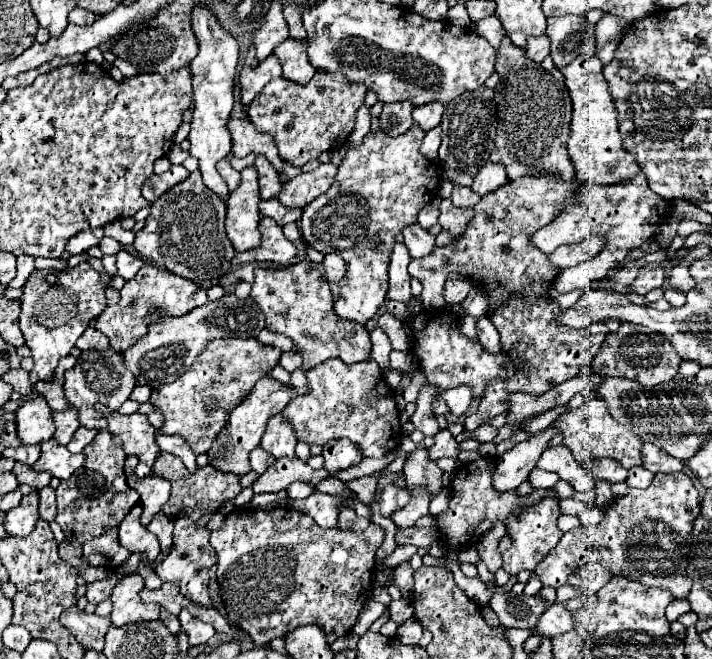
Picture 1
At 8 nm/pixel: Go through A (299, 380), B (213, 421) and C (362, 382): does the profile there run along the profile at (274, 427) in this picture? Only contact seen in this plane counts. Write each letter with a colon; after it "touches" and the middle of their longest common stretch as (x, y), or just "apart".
A: apart
B: apart
C: touches (290, 425)

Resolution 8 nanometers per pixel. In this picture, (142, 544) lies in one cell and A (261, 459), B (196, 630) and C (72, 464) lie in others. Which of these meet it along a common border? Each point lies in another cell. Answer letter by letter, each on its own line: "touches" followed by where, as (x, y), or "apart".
A: apart
B: apart
C: apart

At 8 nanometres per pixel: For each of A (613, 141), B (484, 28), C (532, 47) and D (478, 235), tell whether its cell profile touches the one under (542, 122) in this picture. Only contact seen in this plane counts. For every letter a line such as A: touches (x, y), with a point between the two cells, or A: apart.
A: touches (569, 122)
B: touches (499, 40)
C: touches (530, 57)
D: touches (543, 175)

